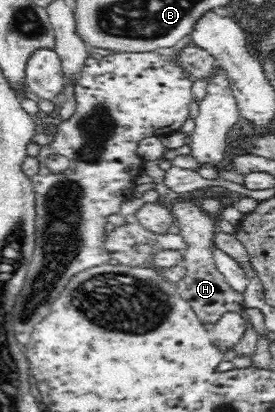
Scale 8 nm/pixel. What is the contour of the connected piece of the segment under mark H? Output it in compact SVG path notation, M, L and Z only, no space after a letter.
M192 200L178 202L170 211L173 213L175 227L180 230L179 235L188 244L188 247L181 251L183 255L181 265L186 270L186 275L182 281L174 283L181 298L192 306L203 324L218 323L224 313L234 312L244 316L247 308L244 304L244 294L230 287L223 275L218 272L213 258L213 238L218 231L217 217L202 212L199 205Z

